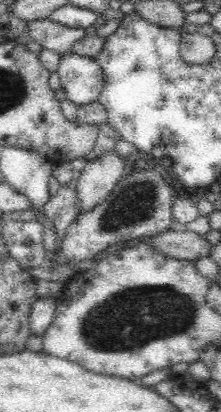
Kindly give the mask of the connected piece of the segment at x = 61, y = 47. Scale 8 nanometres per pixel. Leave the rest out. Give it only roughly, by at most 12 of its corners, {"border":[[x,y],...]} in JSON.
{"border":[[49,18],[28,22],[32,40],[61,57],[86,36]]}

